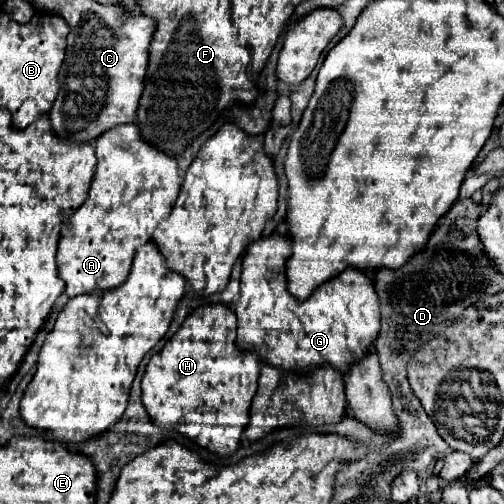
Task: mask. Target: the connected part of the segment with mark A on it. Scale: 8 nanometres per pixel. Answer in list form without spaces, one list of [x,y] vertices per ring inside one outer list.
[[[122,124],[118,128],[112,128],[104,132],[96,144],[96,174],[92,178],[92,186],[88,192],[86,202],[68,218],[70,226],[64,226],[62,238],[58,244],[58,272],[62,280],[66,282],[66,296],[74,298],[80,294],[90,294],[96,290],[112,290],[124,284],[134,254],[140,246],[144,246],[164,216],[172,210],[172,204],[176,202],[176,196],[180,192],[182,184],[182,174],[178,170],[176,160],[172,160],[168,154],[152,148],[146,144],[140,134],[136,124]]]

